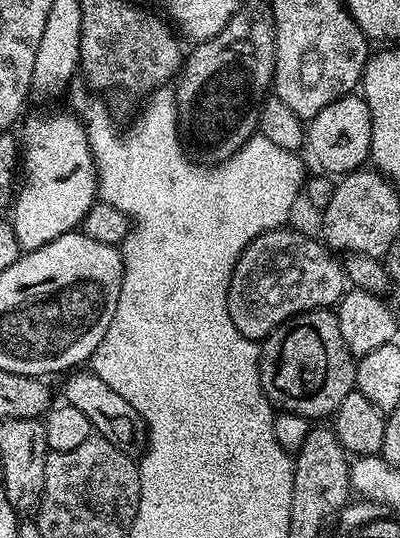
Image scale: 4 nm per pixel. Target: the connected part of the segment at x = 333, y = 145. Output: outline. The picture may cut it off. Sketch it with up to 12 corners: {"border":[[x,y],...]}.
{"border":[[361,94],[324,105],[305,146],[323,172],[367,166],[372,117]]}

